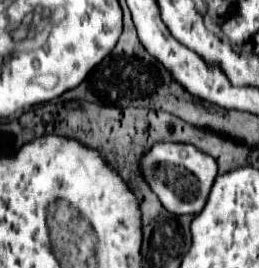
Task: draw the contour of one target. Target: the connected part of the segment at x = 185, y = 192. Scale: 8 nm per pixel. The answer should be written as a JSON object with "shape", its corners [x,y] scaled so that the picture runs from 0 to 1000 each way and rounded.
{"shape":[[[691,530],[583,537],[552,567],[537,627],[583,716],[598,716],[629,776],[668,799],[761,799],[784,776],[784,754],[799,746],[815,679],[838,657],[838,604],[807,575],[761,560],[737,537],[691,537]]]}

